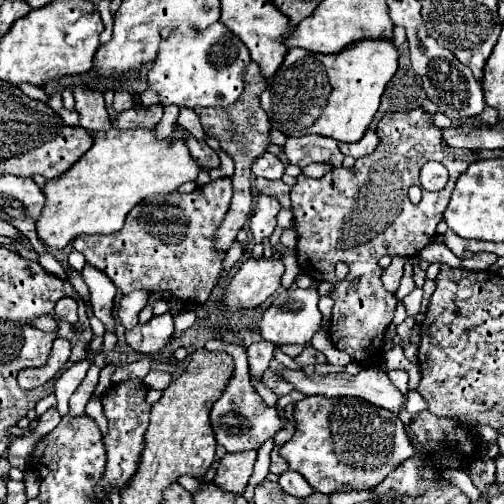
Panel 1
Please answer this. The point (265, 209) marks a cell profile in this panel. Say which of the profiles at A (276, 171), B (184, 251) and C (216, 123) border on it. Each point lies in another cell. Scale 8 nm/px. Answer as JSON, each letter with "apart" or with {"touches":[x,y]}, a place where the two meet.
{"A":"apart","B":"apart","C":{"touches":[252,209]}}

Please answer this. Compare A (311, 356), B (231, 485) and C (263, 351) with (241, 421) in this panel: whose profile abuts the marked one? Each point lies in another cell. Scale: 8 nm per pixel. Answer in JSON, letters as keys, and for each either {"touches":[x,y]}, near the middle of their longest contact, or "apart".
{"A":"apart","B":{"touches":[242,451]},"C":{"touches":[248,368]}}

